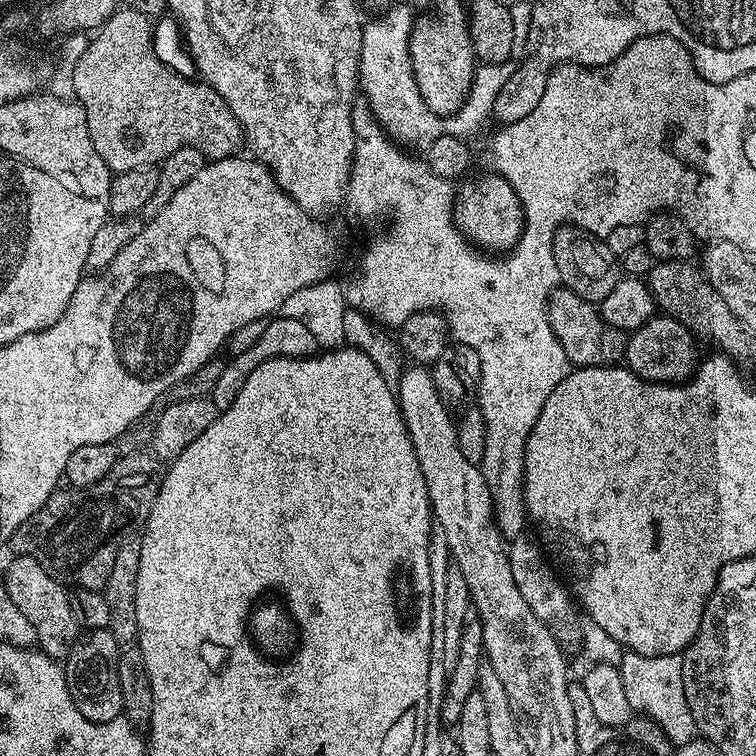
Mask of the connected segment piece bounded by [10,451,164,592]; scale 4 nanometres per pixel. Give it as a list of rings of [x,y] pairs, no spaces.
[[[144,452],[137,456],[121,455],[114,470],[110,470],[110,474],[106,474],[106,478],[102,478],[92,489],[64,486],[53,492],[52,497],[29,520],[18,526],[10,541],[11,551],[18,556],[34,558],[65,586],[101,591],[110,578],[110,566],[114,566],[120,547],[147,524],[150,510],[160,493],[160,483],[164,481],[161,461]]]

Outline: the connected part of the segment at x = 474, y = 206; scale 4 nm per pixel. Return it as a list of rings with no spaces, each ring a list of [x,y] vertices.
[[[499,174],[484,176],[477,184],[468,184],[459,189],[454,200],[454,223],[469,244],[477,249],[489,248],[496,254],[507,254],[520,241],[524,229],[522,202],[504,177]]]

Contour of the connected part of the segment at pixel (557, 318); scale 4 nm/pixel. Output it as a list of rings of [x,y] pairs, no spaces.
[[[557,287],[548,297],[548,320],[552,324],[552,333],[558,338],[562,350],[566,350],[573,365],[582,368],[599,364],[615,365],[624,355],[625,333],[606,323],[600,317],[597,305],[593,301],[582,299],[566,287]]]

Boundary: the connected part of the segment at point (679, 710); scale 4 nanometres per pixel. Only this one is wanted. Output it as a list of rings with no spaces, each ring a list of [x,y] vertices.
[[[625,651],[618,665],[627,701],[633,711],[655,721],[673,745],[679,746],[697,737],[696,723],[686,702],[682,685],[681,655],[648,656]]]

